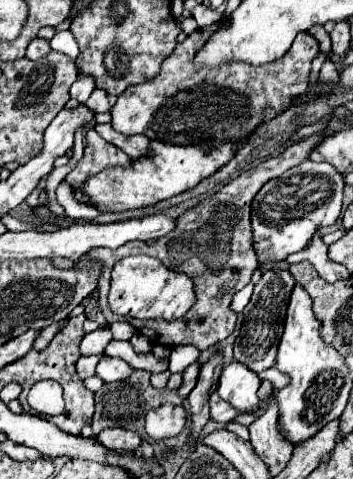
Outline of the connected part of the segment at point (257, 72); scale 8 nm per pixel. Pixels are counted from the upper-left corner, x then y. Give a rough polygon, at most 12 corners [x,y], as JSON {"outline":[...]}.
{"outline":[[199,28],[111,108],[127,136],[249,136],[309,88],[319,42],[265,66],[195,68]]}

